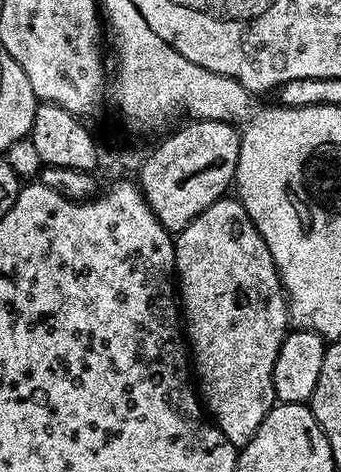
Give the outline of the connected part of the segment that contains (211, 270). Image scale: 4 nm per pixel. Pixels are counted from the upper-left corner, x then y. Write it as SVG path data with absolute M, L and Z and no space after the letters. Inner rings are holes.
M225 197L214 201L214 205L202 209L202 213L198 213L198 217L194 217L194 221L190 221L190 225L186 225L186 229L182 229L175 236L174 242L176 244L175 278L178 280L178 299L182 304L182 323L186 328L186 343L190 348L191 362L194 364L194 379L198 384L198 394L216 428L223 433L226 441L230 441L239 449L248 444L250 437L254 437L254 433L258 433L258 425L262 425L266 413L270 413L270 409L278 402L272 378L274 377L274 361L278 361L278 349L282 349L284 336L290 330L288 296L284 294L284 286L280 284L280 274L276 272L276 266L270 257L270 249L266 249L266 241L262 241L262 233L258 233L254 221L250 221L250 213L240 204L239 198Z

